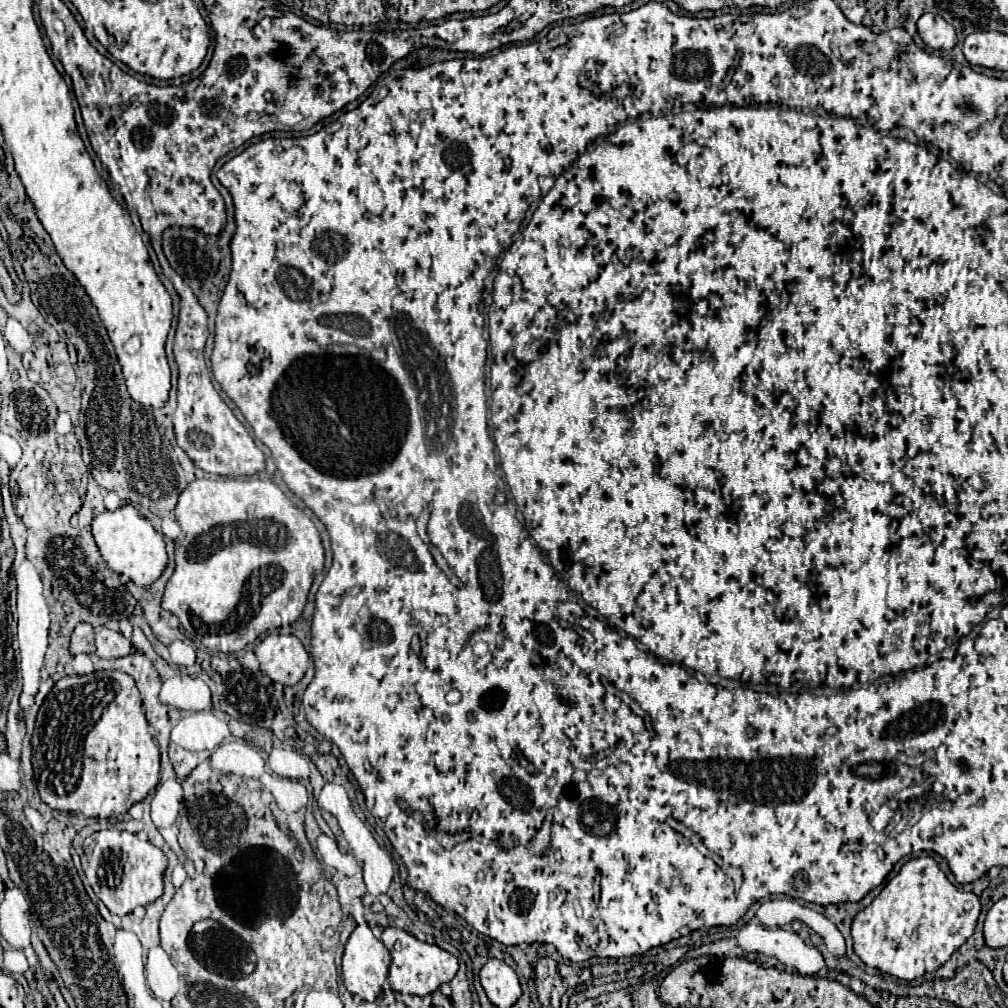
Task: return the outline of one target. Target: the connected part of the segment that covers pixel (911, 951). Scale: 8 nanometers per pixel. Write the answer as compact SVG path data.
M933 857L909 859L873 903L855 915L851 925L853 949L865 965L913 981L943 965L973 935L979 913L979 897L957 889Z

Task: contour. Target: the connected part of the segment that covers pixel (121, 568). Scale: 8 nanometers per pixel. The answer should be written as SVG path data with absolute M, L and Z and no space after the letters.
M131 505L119 507L115 511L105 511L93 519L93 537L101 551L103 561L117 573L127 577L139 587L147 587L157 577L161 577L167 567L167 551L163 535L153 529L149 519L141 517L139 511Z

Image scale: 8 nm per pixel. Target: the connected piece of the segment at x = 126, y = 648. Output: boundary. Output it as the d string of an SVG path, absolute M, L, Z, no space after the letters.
M107 627L99 629L95 635L95 645L97 645L97 655L103 659L117 659L125 657L133 651L133 645L129 639L125 639L121 633L111 631Z

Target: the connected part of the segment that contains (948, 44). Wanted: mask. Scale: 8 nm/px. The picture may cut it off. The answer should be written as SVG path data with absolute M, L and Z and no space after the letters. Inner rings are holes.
M923 13L917 21L917 33L931 49L953 49L957 43L955 29L941 15Z

